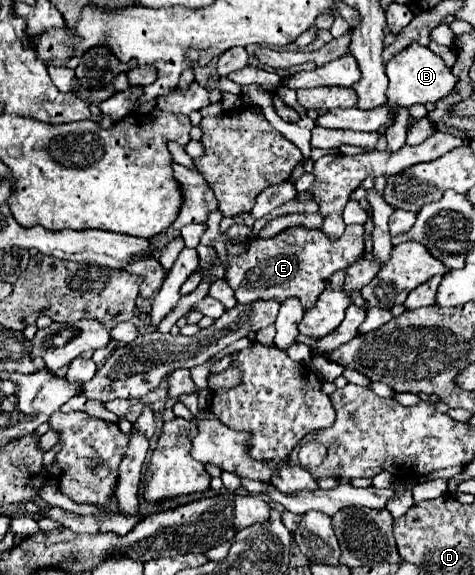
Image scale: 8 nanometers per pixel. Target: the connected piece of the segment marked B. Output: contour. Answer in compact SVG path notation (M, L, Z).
M410 44L404 48L398 56L394 56L386 64L386 76L390 80L388 84L388 106L392 108L391 121L383 124L377 132L380 135L375 150L383 152L387 149L385 132L394 123L398 108L412 106L412 104L428 104L428 102L438 102L450 94L456 92L456 82L458 78L452 74L452 70L444 64L440 56L436 56L430 48L422 48L420 44Z

